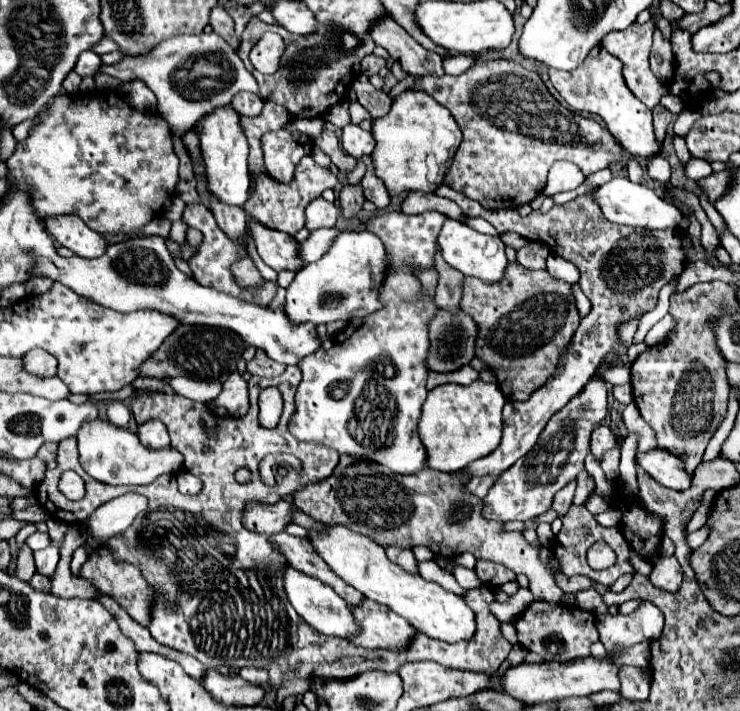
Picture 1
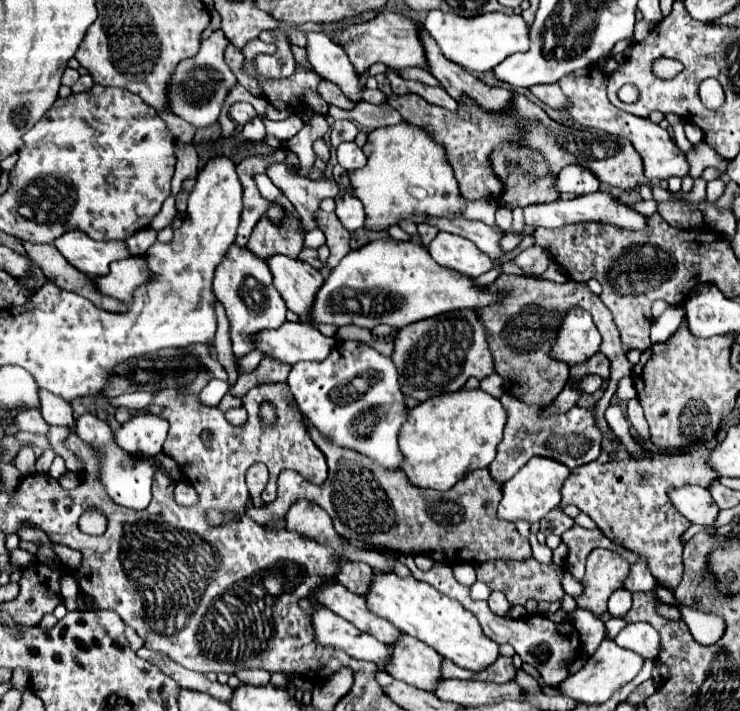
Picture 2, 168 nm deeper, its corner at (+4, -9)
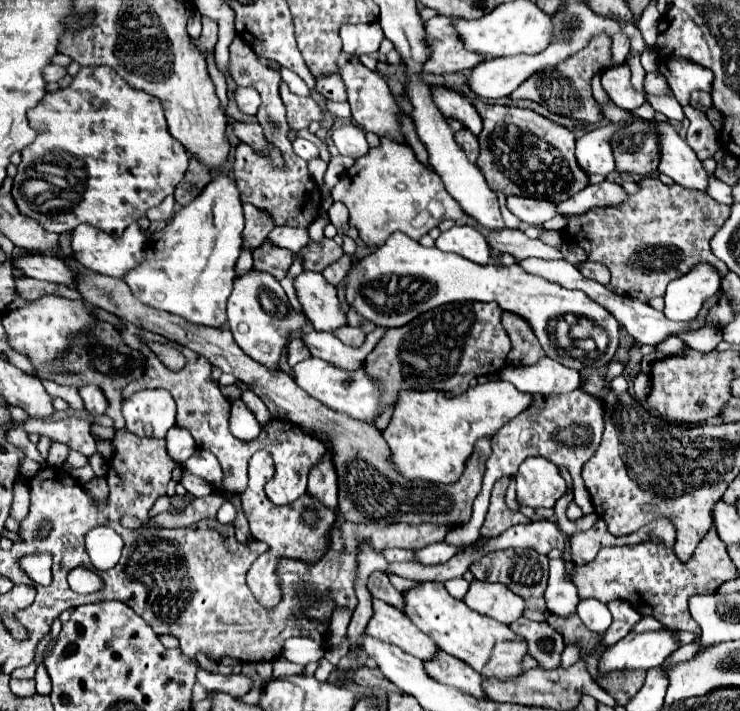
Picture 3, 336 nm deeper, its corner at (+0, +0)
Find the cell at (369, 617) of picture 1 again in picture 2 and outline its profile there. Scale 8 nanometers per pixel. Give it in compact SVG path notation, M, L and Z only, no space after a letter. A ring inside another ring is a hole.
M402 635L402 641L392 649L394 661L386 669L394 679L414 685L422 691L434 691L442 681L442 657L426 643Z

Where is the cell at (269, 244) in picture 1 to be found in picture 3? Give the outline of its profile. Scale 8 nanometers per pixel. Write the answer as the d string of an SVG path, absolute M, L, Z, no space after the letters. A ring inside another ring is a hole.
M304 270L294 278L294 288L304 316L316 330L332 332L346 324L346 314L340 310L336 288L320 272Z

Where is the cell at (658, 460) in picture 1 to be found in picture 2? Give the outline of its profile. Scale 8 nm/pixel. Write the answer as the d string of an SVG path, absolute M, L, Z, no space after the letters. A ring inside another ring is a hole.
M686 485L680 489L672 489L668 495L670 495L674 507L690 523L702 525L702 527L714 527L720 509L706 489L696 487L696 485Z

